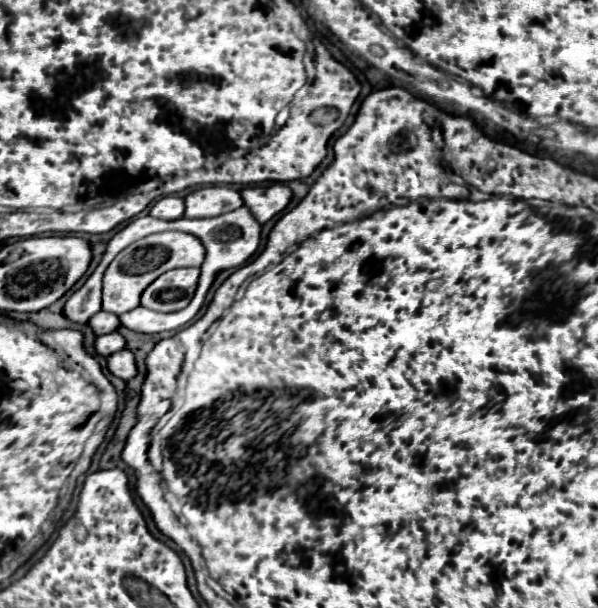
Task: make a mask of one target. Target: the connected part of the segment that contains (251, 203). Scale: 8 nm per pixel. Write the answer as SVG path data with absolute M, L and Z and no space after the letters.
M258 184L242 188L240 196L254 214L254 218L258 218L258 222L264 224L288 206L292 192L286 184Z

